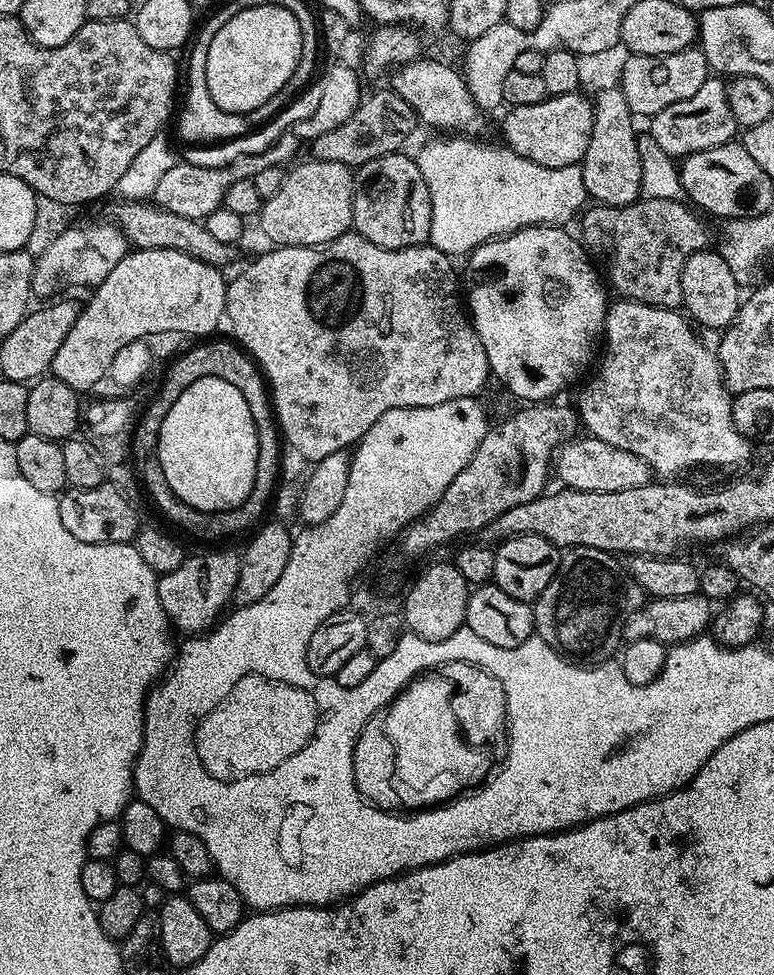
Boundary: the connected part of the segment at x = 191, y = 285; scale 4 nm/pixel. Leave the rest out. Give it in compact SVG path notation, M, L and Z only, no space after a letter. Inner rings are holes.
M142 248L129 251L127 256L106 274L106 278L96 285L88 305L80 308L80 317L74 322L70 334L66 334L66 342L58 346L58 354L50 372L55 379L70 386L77 394L84 394L87 388L92 388L100 379L107 377L115 354L122 346L127 346L135 340L147 341L150 336L160 336L163 332L185 332L192 338L208 338L225 319L224 303L228 286L226 276L215 264L194 258L190 254L182 254L178 250L150 250Z

